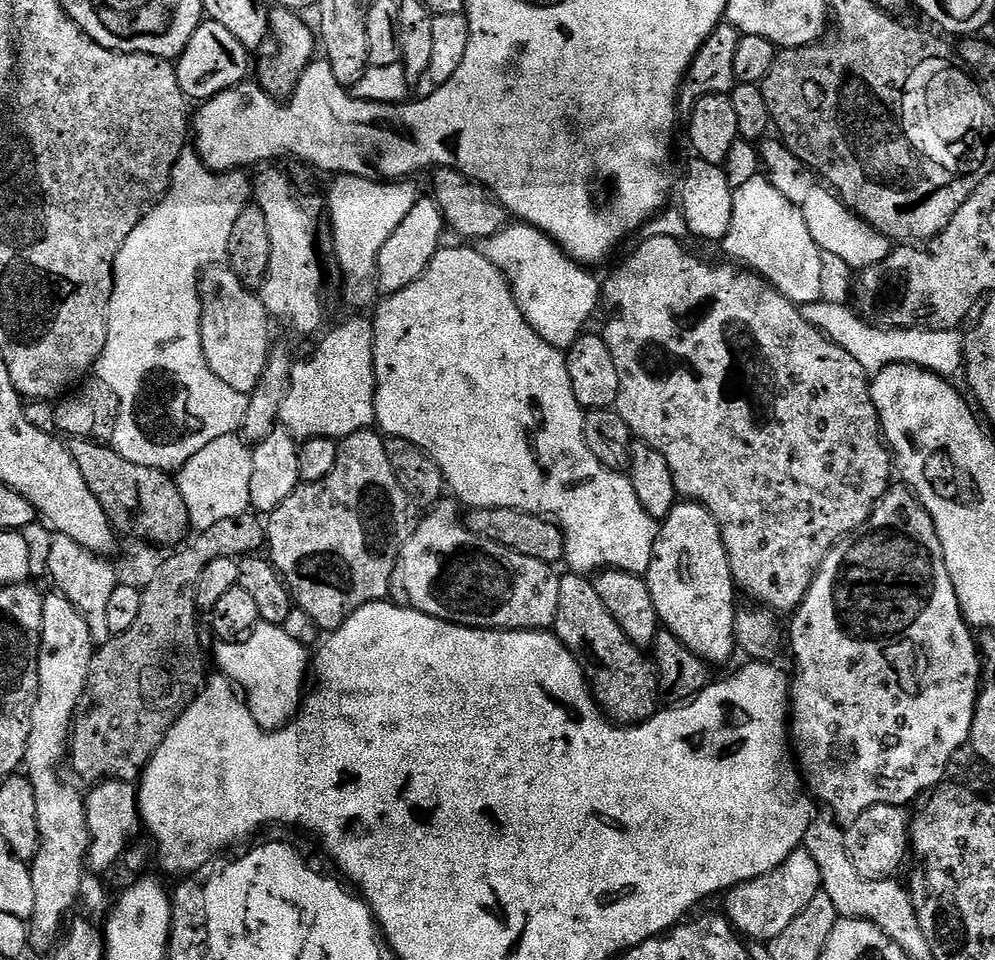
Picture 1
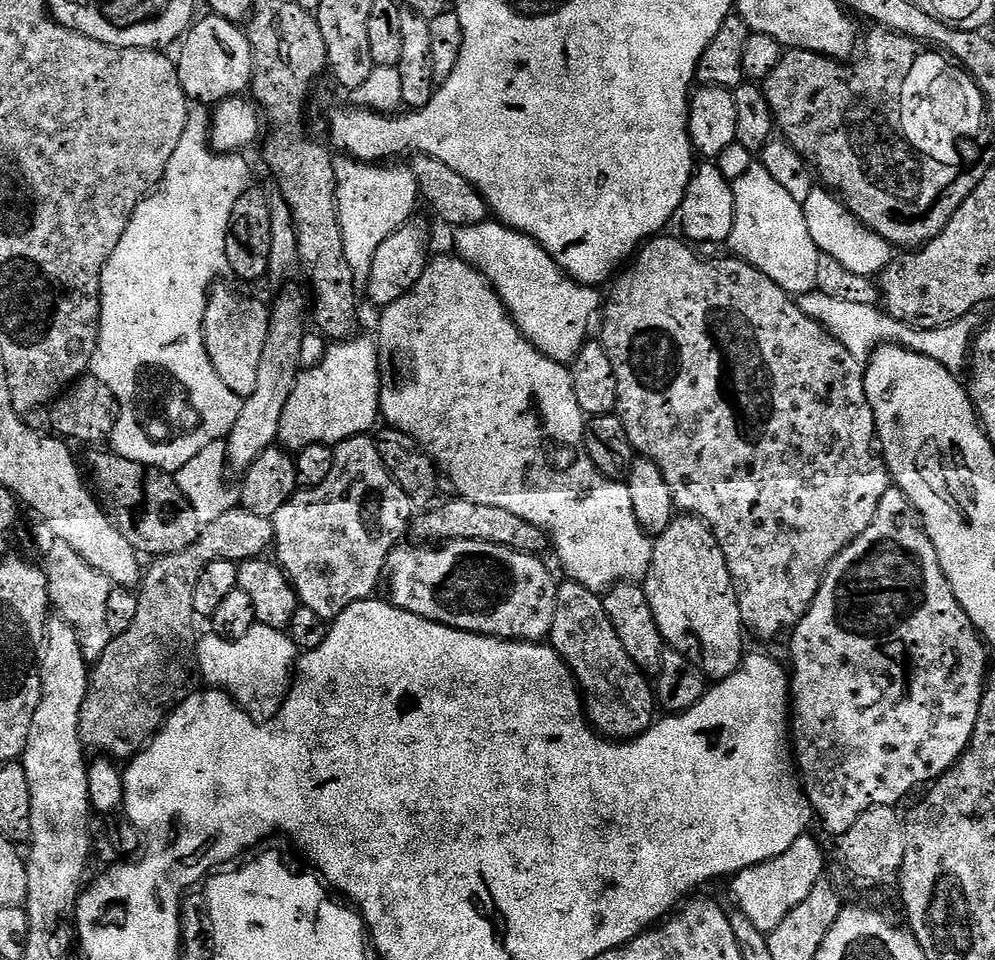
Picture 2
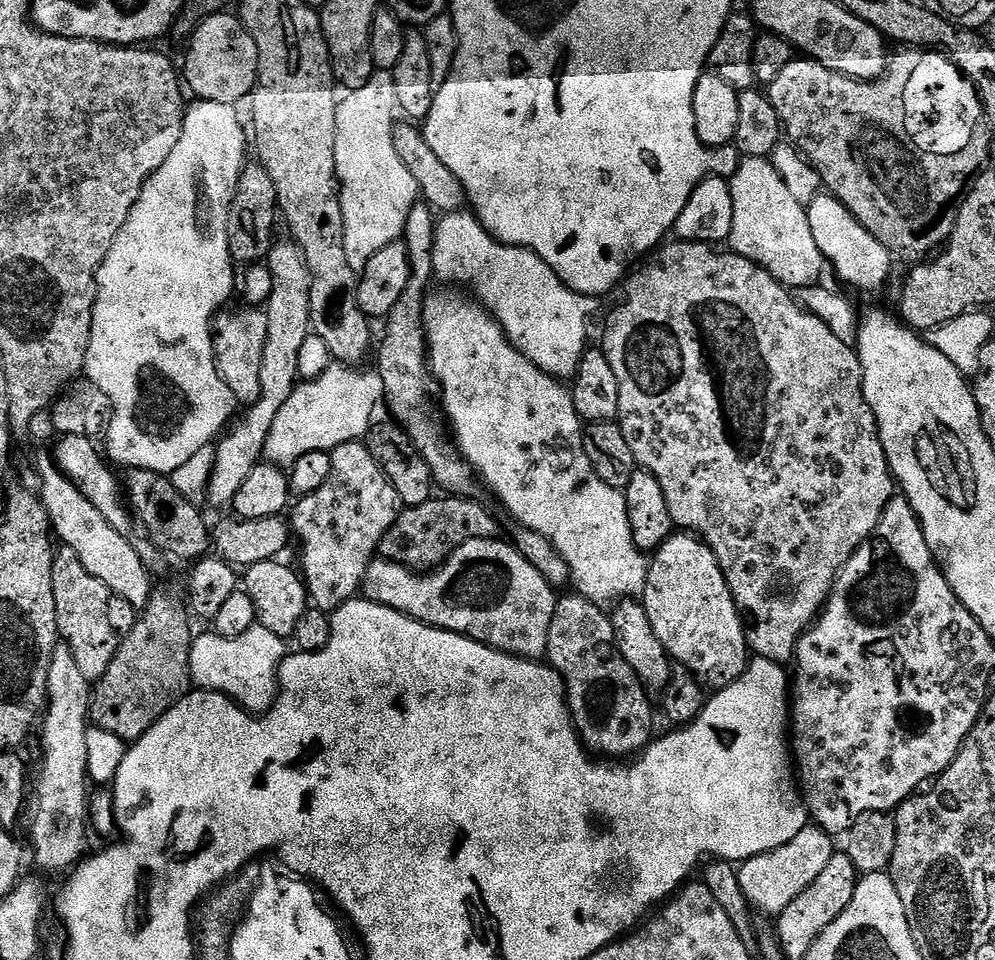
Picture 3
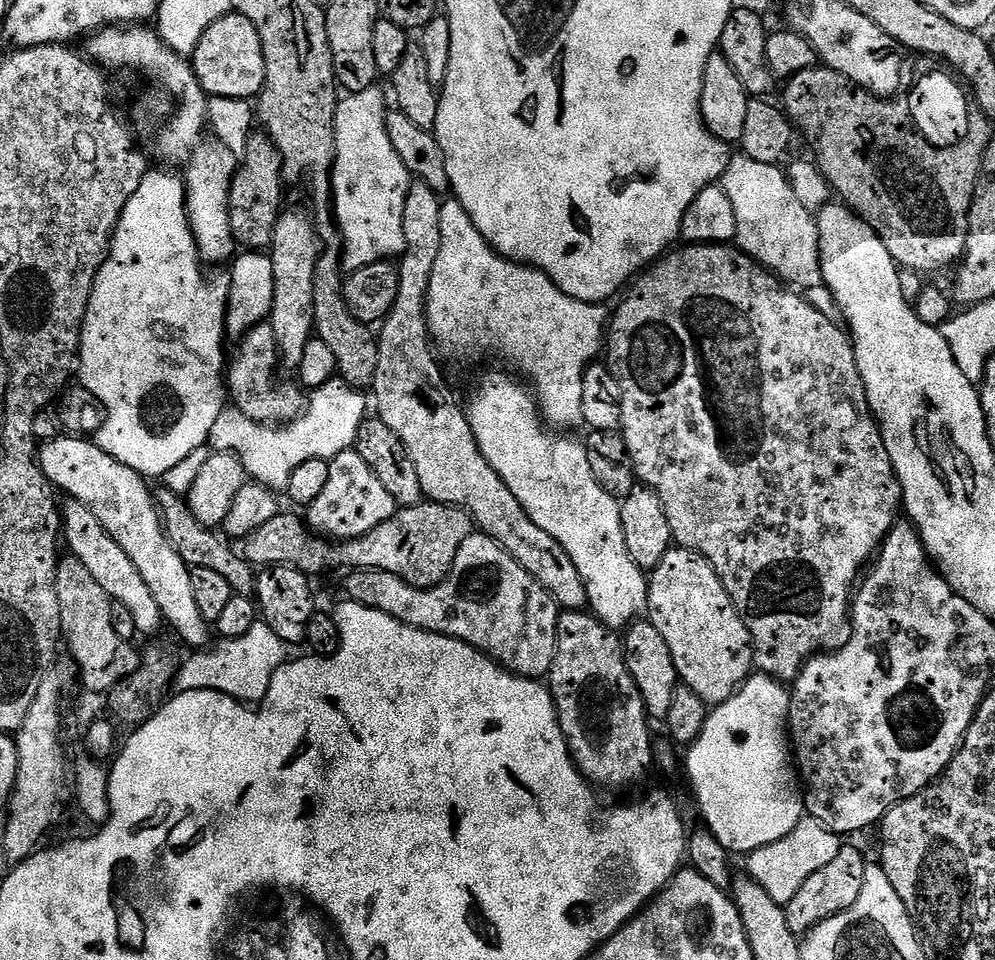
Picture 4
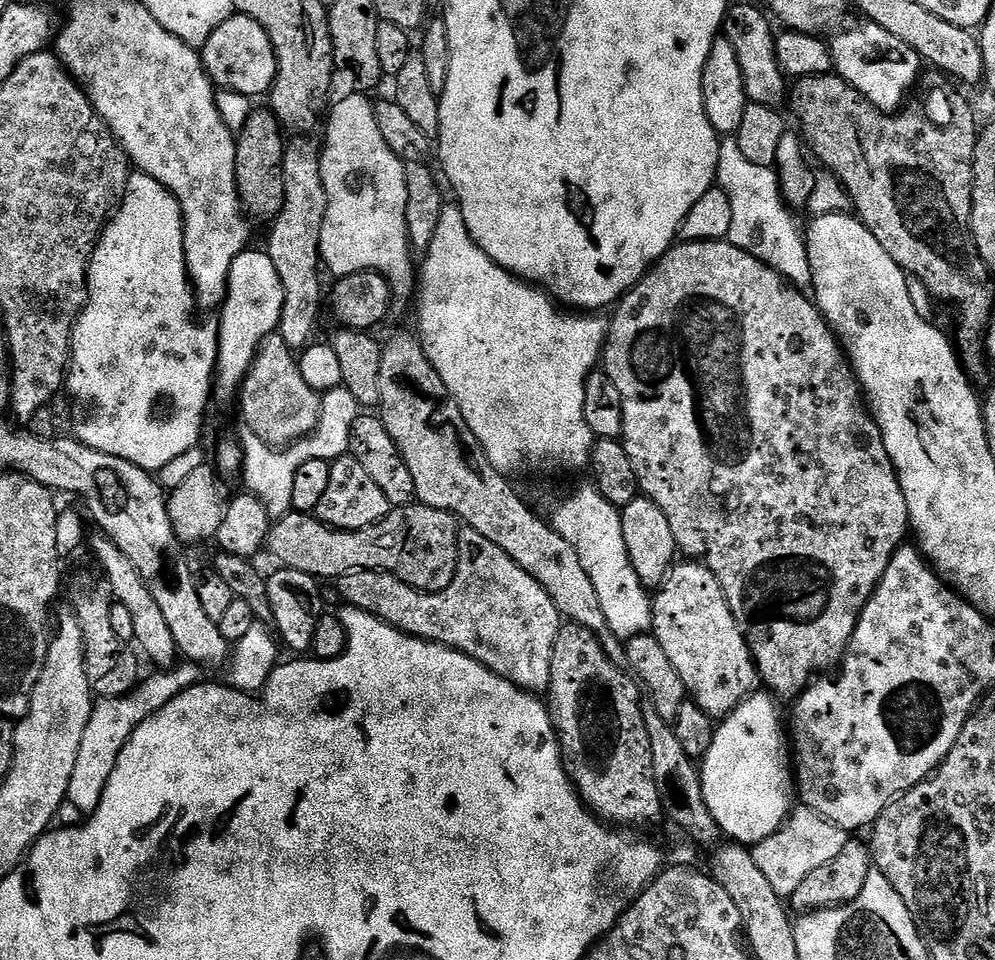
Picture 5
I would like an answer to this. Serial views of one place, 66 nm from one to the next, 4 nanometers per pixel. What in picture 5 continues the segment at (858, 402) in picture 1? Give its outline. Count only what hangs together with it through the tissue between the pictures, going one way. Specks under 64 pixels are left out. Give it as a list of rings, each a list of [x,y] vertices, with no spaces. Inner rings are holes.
[[[727,239],[680,242],[669,248],[664,257],[657,260],[649,272],[631,290],[624,293],[622,299],[615,305],[614,311],[616,313],[611,313],[608,326],[608,343],[605,344],[602,353],[602,371],[608,375],[610,382],[614,382],[614,386],[618,386],[618,394],[622,394],[622,414],[624,415],[622,443],[626,454],[630,454],[630,466],[634,466],[634,474],[640,483],[640,492],[657,504],[662,510],[662,514],[666,514],[666,518],[670,522],[670,530],[674,530],[674,542],[677,549],[683,555],[685,552],[688,555],[685,557],[689,561],[703,562],[714,574],[714,578],[718,578],[718,582],[722,586],[722,594],[726,594],[726,602],[742,630],[749,650],[752,651],[752,658],[756,661],[756,671],[763,687],[773,697],[779,698],[781,701],[783,701],[782,699],[791,701],[799,696],[812,683],[817,674],[827,673],[824,672],[827,668],[833,667],[832,669],[835,669],[843,661],[848,650],[848,644],[852,641],[852,635],[856,629],[856,621],[860,619],[862,610],[871,598],[873,590],[880,584],[882,574],[886,572],[886,566],[892,561],[892,555],[896,553],[897,548],[905,543],[904,535],[909,535],[910,532],[906,494],[902,490],[900,479],[896,476],[896,468],[892,464],[890,454],[886,454],[886,446],[880,428],[866,403],[866,397],[859,380],[856,379],[856,372],[852,369],[852,363],[849,362],[840,341],[836,339],[835,332],[828,325],[824,313],[816,307],[809,297],[807,300],[804,295],[805,293],[801,289],[793,288],[770,265],[763,264],[761,260],[754,258],[746,250],[729,244]]]

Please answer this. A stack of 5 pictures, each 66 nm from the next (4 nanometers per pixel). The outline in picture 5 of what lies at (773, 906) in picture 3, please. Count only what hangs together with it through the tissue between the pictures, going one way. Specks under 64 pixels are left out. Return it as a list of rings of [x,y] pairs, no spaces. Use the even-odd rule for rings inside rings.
[[[796,806],[793,807],[792,813],[788,815],[788,819],[781,828],[774,834],[770,834],[770,838],[755,845],[751,849],[751,854],[754,862],[758,862],[758,870],[762,870],[762,874],[766,874],[770,886],[774,886],[777,894],[781,898],[790,898],[794,894],[794,890],[798,890],[798,886],[802,883],[802,878],[806,878],[806,874],[818,870],[818,866],[826,866],[826,862],[834,862],[834,858],[838,858],[842,846],[846,846],[849,838],[849,833],[834,826],[834,822],[830,822],[822,814],[803,806]]]

